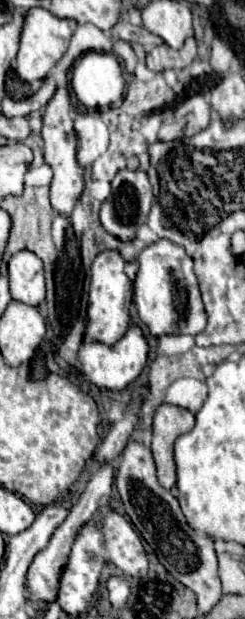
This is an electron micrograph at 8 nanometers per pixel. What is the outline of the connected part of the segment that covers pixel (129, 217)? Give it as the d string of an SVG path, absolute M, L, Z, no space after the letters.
M119 170L117 176L111 182L111 194L109 198L101 204L101 212L99 212L99 220L101 226L117 240L121 242L131 242L137 236L137 228L143 226L147 222L149 216L149 208L153 202L153 194L151 194L151 184L147 180L147 174L141 170Z

